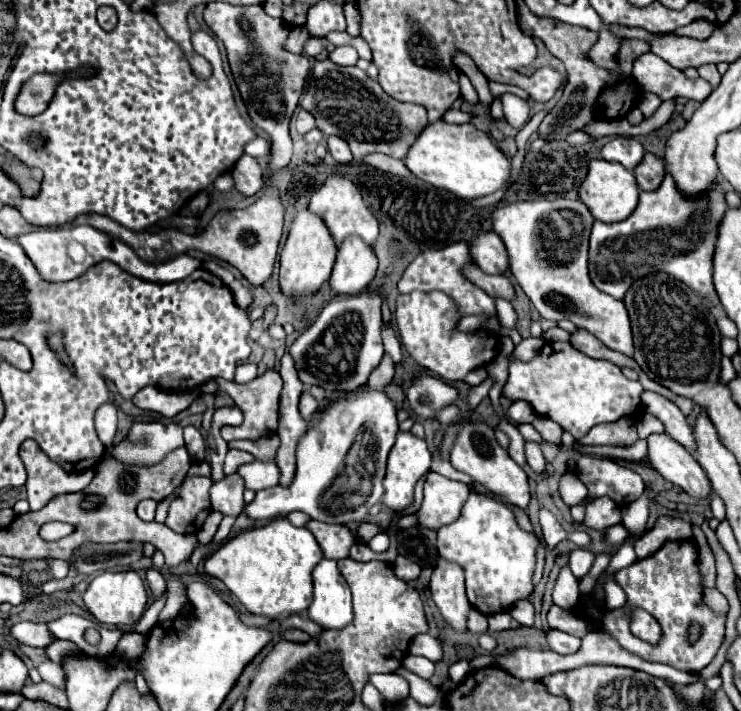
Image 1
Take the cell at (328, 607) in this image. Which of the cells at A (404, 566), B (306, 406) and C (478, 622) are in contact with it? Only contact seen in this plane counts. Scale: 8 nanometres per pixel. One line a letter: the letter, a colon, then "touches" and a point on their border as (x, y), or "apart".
A: apart
B: apart
C: apart

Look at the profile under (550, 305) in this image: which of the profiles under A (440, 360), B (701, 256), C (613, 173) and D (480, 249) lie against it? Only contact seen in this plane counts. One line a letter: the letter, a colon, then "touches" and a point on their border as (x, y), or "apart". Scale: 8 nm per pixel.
A: apart
B: touches (588, 268)
C: touches (587, 208)
D: touches (506, 249)

